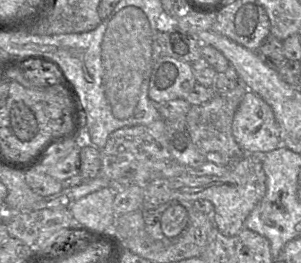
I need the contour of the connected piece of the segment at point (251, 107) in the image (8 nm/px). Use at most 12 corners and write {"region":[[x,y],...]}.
{"region":[[251,91],[232,133],[246,154],[282,146],[272,108]]}

